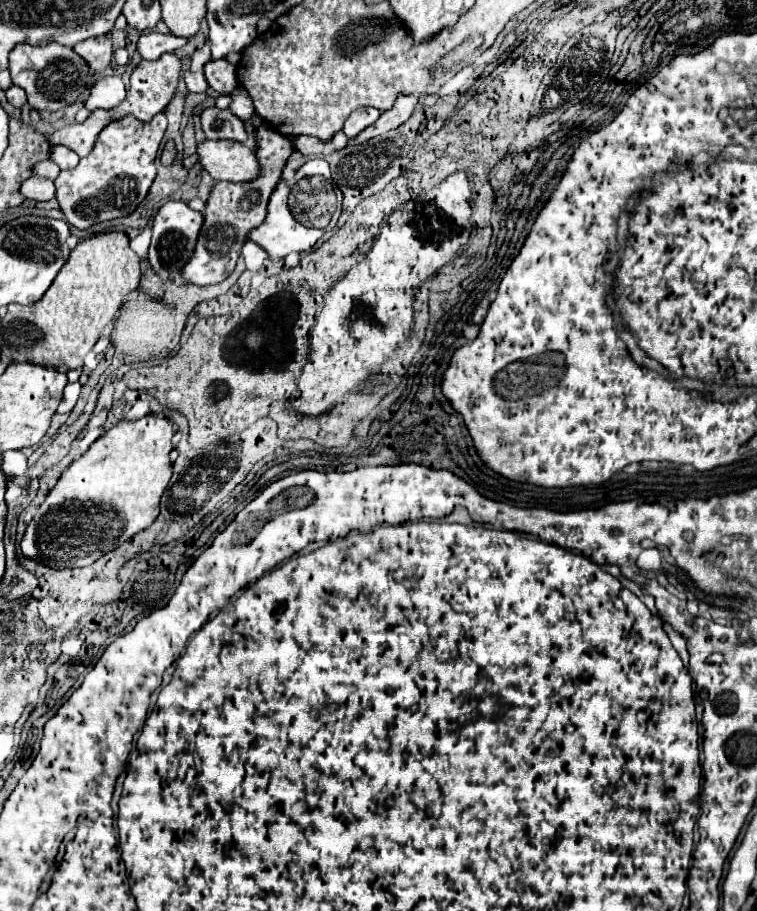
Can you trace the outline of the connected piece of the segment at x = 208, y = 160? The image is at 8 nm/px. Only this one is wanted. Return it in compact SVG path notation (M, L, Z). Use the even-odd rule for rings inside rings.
M204 140L196 148L198 162L214 180L226 182L250 182L258 176L258 160L254 156L254 148L246 148L240 142L224 142L224 140Z

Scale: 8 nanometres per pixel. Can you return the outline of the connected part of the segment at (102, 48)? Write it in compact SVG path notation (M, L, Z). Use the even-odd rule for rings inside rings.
M100 36L100 38L88 38L84 42L78 42L74 46L76 54L80 54L90 68L90 74L100 74L112 60L112 42L110 36Z

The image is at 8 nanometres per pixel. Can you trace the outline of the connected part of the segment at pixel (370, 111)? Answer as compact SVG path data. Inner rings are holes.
M358 108L354 110L348 120L344 122L344 128L342 132L348 136L348 138L354 138L358 136L364 128L368 128L370 124L374 124L376 120L380 118L380 112L376 108Z

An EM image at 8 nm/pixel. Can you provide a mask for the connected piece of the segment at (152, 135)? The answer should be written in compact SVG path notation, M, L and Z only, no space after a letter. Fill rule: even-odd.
M162 112L150 122L140 122L132 116L110 122L100 132L90 156L82 158L76 168L60 172L56 178L56 198L66 220L78 230L86 230L98 222L132 214L154 182L154 160L164 132L166 116Z

